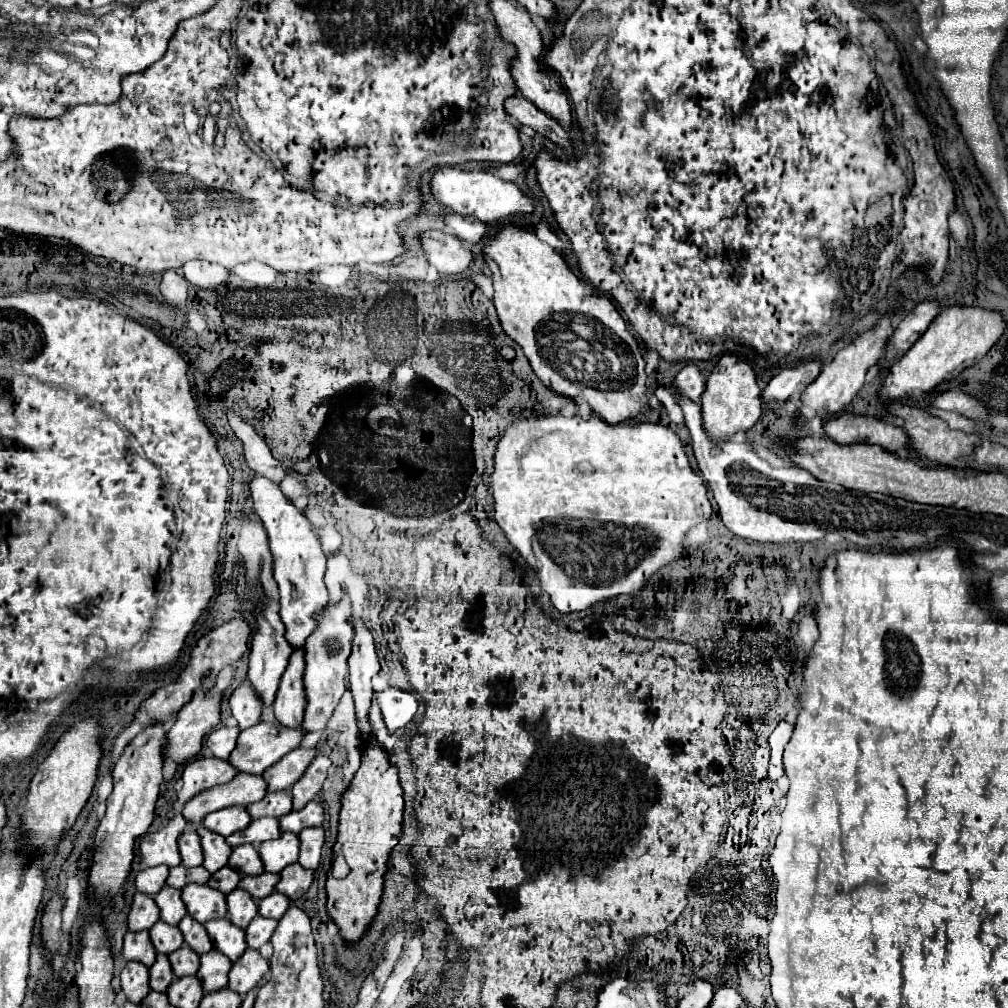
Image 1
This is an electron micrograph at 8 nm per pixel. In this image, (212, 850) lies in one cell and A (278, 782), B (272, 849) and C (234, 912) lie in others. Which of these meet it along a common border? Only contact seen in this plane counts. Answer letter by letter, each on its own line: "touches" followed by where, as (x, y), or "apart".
A: apart
B: apart
C: apart

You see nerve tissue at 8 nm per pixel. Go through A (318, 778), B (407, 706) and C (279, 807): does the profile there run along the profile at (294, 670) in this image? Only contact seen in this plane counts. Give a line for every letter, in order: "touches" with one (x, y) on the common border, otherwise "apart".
A: apart
B: apart
C: apart

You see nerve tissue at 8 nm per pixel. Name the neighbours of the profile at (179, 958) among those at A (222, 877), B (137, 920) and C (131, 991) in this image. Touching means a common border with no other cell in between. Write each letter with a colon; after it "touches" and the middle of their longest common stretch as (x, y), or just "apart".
A: apart
B: apart
C: apart

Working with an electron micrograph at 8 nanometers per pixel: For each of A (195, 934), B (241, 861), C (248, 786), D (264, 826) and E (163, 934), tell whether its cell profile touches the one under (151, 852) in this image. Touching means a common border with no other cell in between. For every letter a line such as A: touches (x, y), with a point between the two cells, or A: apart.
A: apart
B: apart
C: touches (186, 818)
D: apart
E: apart

